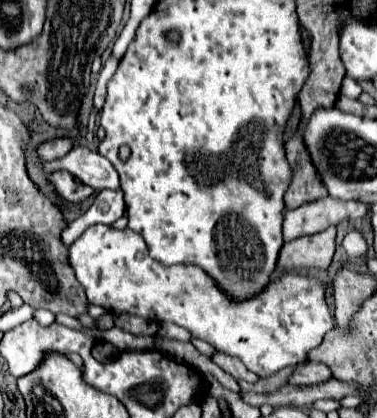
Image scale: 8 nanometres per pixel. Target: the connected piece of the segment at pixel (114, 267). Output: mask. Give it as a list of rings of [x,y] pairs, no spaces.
[[[92,225],[84,231],[84,235],[70,245],[68,251],[70,265],[74,267],[76,279],[86,289],[88,301],[104,307],[112,315],[130,313],[142,317],[146,321],[158,323],[176,323],[192,333],[192,337],[202,339],[216,347],[216,351],[238,357],[250,371],[258,377],[270,377],[276,371],[302,363],[306,353],[318,347],[328,331],[334,329],[334,319],[330,307],[326,303],[324,285],[318,277],[284,273],[276,281],[270,281],[264,291],[248,297],[248,299],[232,299],[224,289],[202,271],[198,265],[172,265],[166,267],[148,255],[148,247],[140,235],[130,229],[114,229],[108,225]]]

